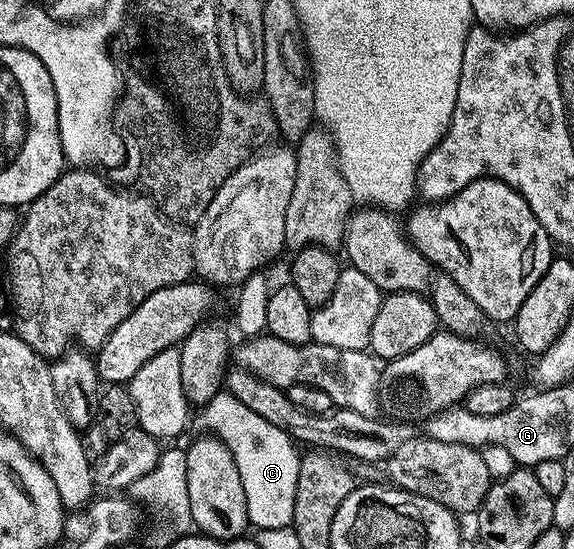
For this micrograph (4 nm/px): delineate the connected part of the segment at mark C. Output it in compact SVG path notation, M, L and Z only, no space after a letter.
M227 390L215 394L211 402L200 405L195 424L214 440L221 440L223 446L235 458L239 479L243 482L243 494L247 494L247 514L254 529L279 530L290 527L295 514L295 482L299 482L301 456L298 445L289 433L267 422L251 406L243 406Z

